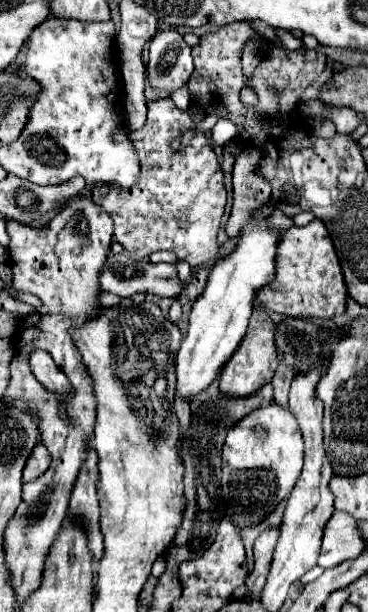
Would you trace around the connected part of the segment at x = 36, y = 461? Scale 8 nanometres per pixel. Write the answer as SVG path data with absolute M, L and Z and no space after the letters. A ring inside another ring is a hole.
M37 444L23 468L23 482L31 482L35 480L37 476L41 476L51 464L51 456L49 456L49 450L43 446L43 444Z

